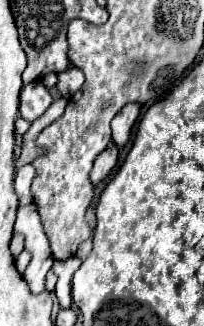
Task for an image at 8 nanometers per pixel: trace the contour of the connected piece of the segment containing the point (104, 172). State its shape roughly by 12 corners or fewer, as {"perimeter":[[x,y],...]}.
{"perimeter":[[115,143],[93,163],[91,183],[97,185],[117,165]]}

